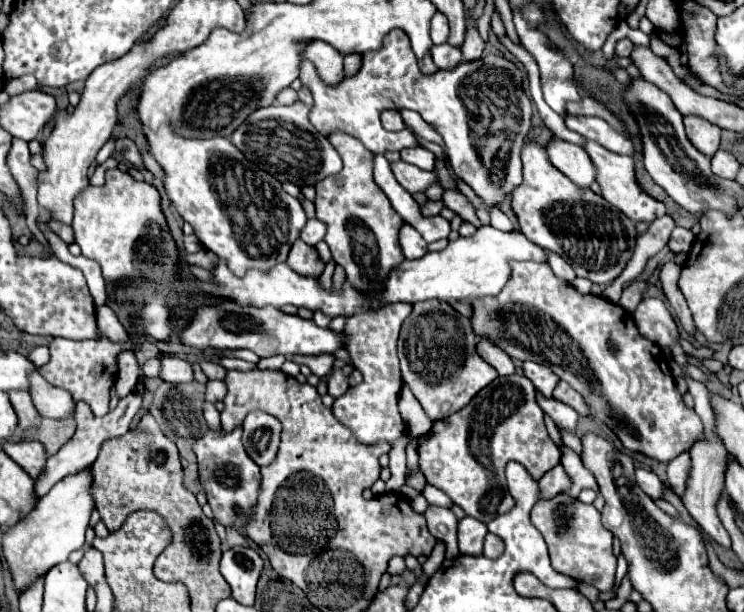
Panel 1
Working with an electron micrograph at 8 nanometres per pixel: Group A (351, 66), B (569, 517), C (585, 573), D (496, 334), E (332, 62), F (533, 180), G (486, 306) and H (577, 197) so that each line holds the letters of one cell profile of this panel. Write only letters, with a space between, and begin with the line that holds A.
A
B C
D G
E
F H

